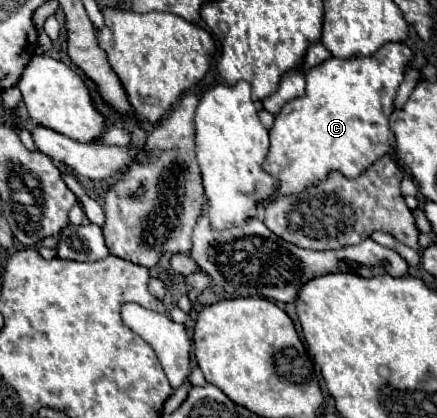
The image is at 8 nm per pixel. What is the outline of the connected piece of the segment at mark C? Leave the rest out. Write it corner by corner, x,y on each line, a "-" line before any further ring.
385,43
375,55
353,59
331,57
305,73
305,95
285,103
281,113
275,117
273,129
269,131
271,151
265,161
265,169
279,181
275,197
291,195
293,191
303,191
305,187
325,179
327,173
333,169
341,171
345,177
357,177
361,175
361,171
371,167
379,157
383,157
391,149
389,115
393,113
393,101
403,81
405,67
411,59
413,51
405,43

